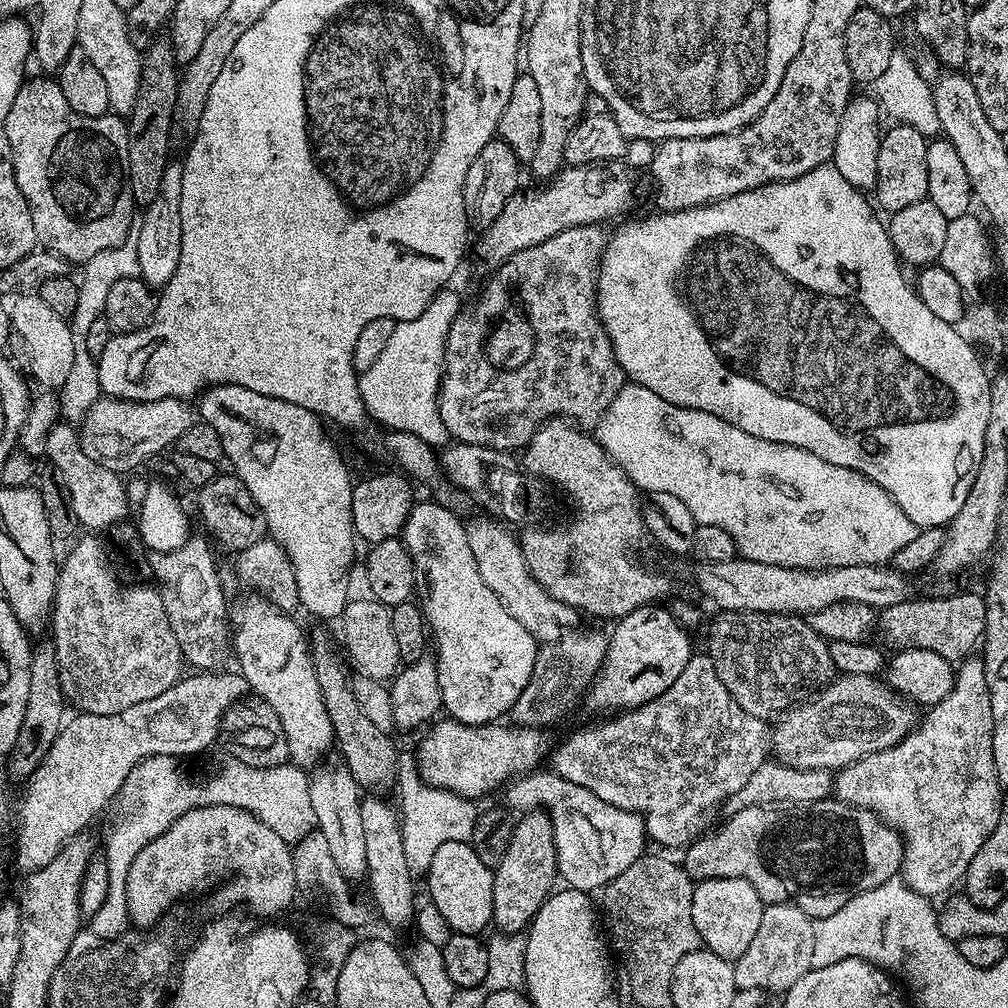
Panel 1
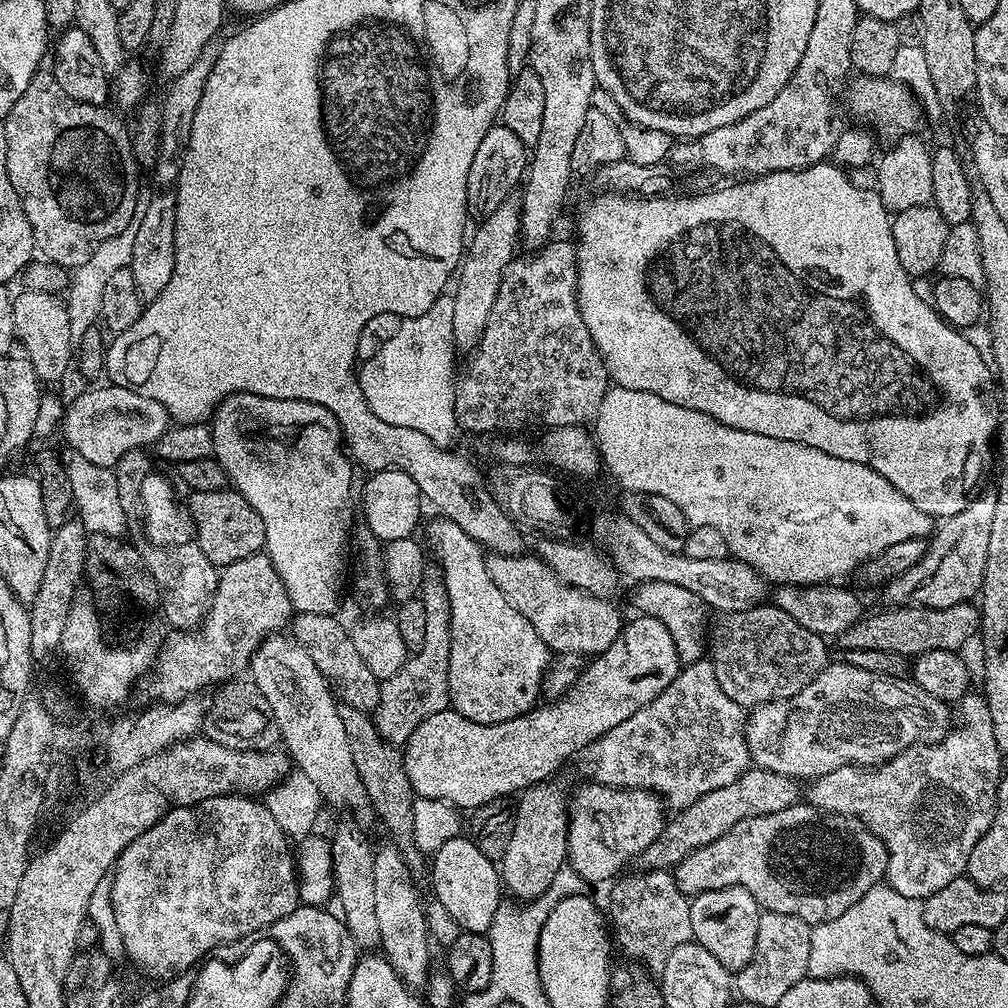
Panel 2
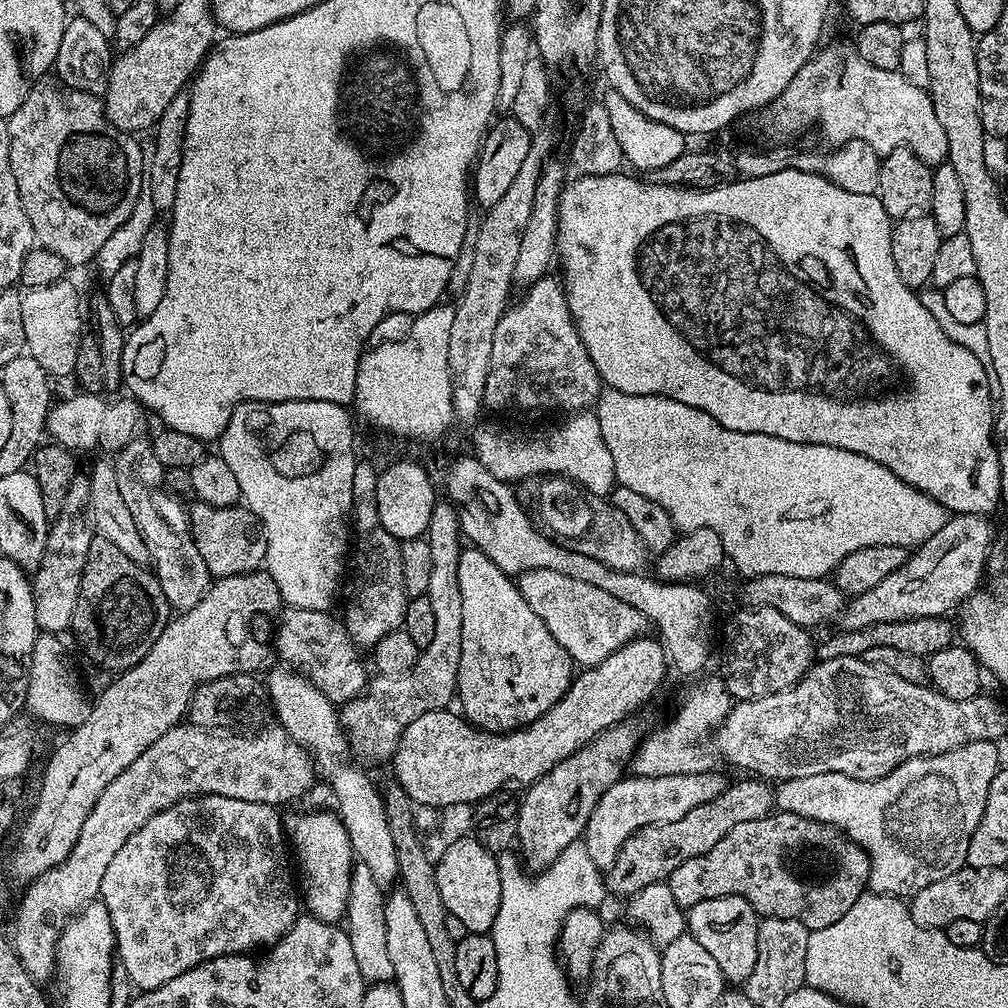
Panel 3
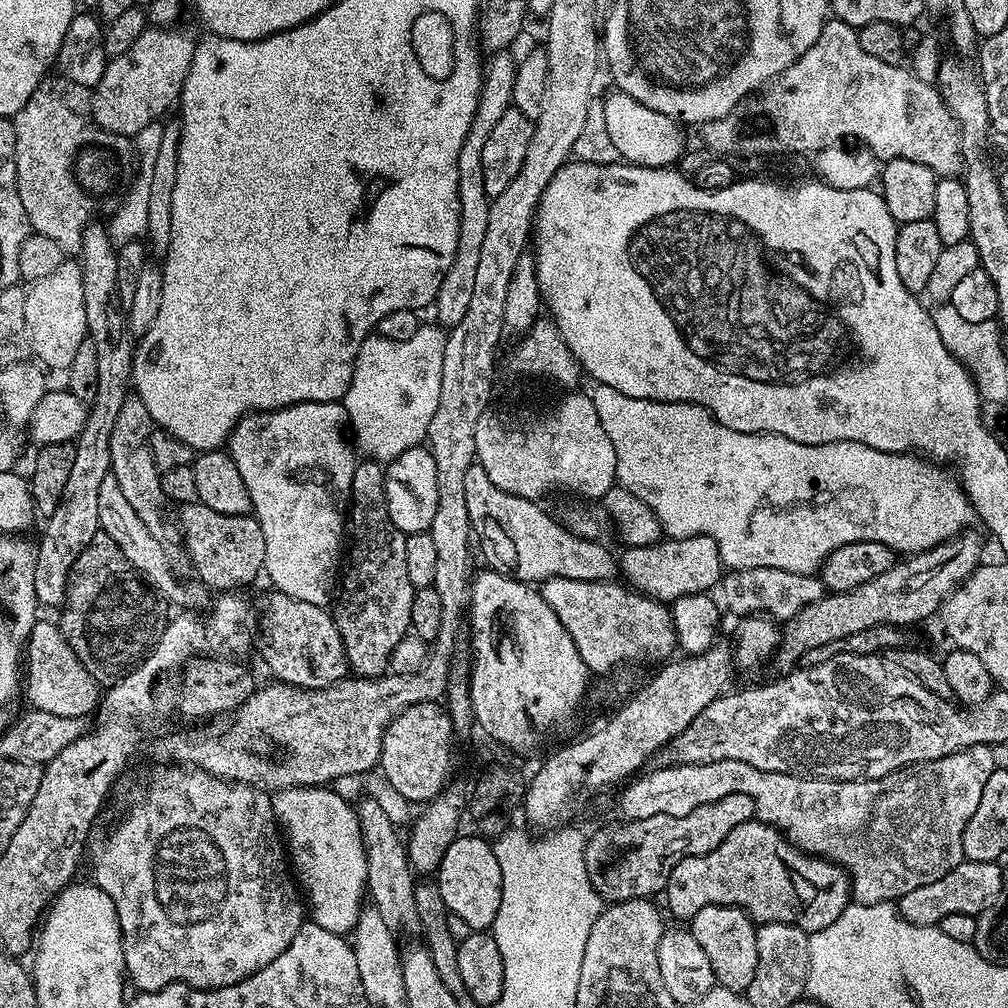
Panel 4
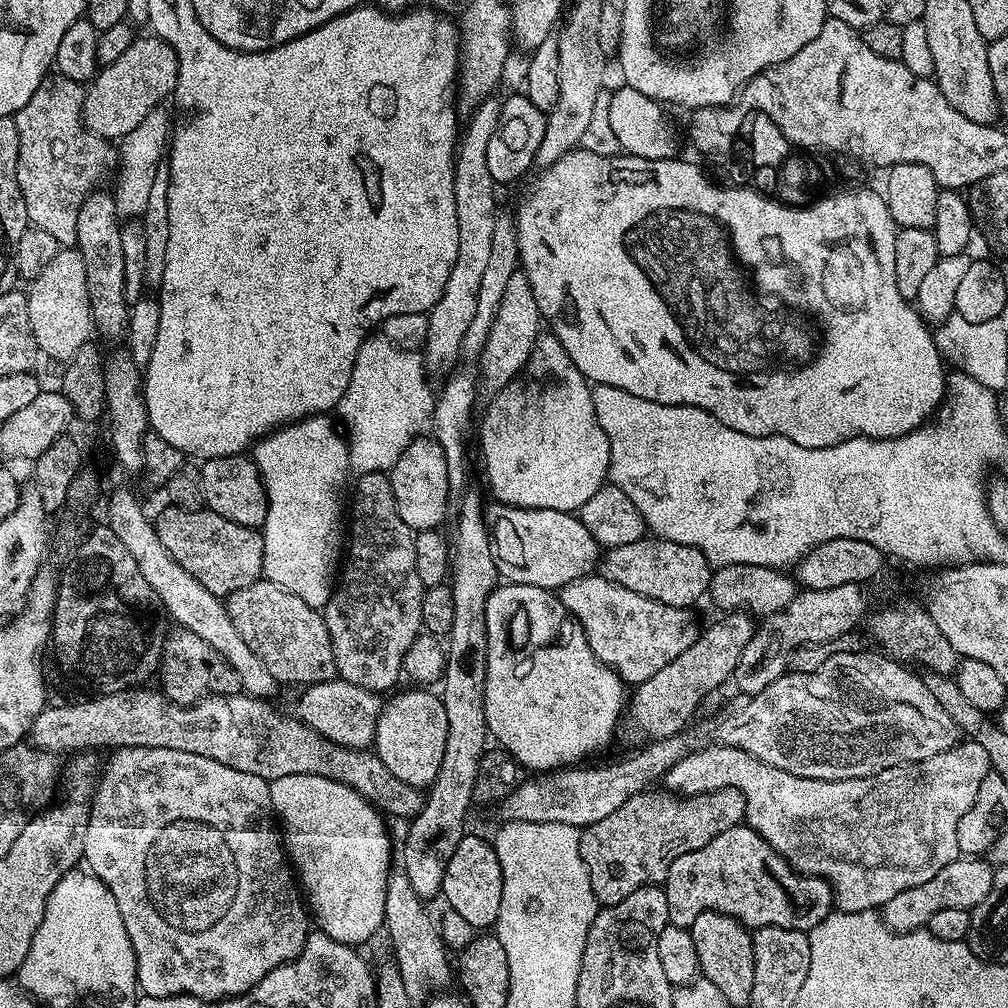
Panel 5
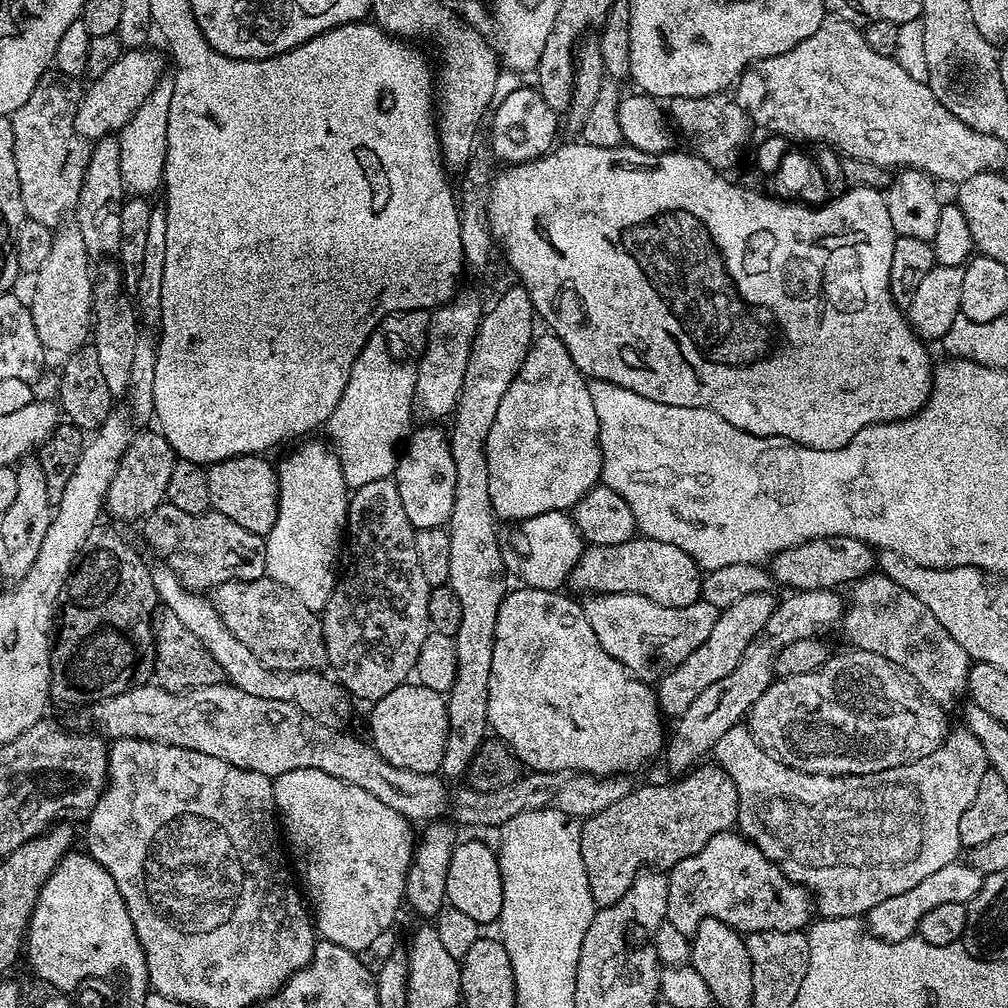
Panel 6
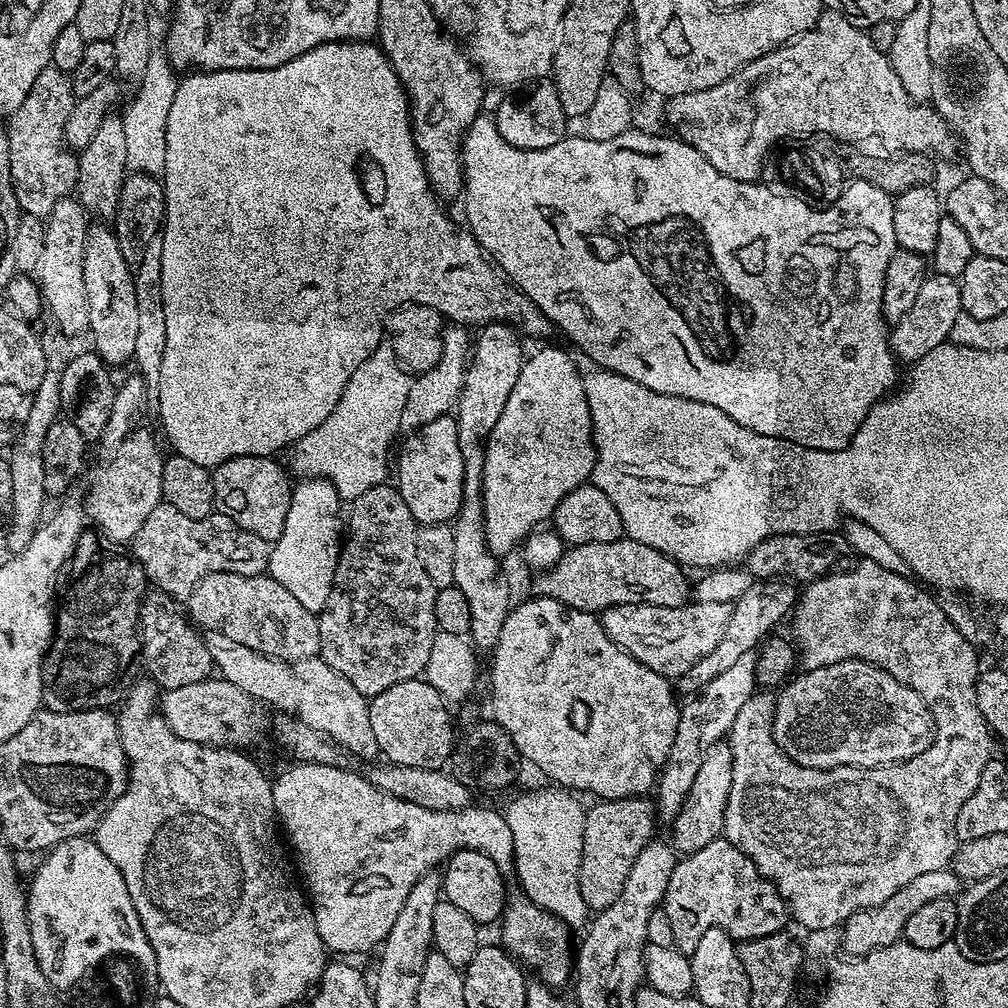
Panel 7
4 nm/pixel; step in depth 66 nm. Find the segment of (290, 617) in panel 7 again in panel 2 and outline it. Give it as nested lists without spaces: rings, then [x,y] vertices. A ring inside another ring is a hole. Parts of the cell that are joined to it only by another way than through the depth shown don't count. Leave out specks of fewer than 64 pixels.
[[[301,612],[294,620],[294,639],[310,654],[310,658],[314,658],[314,666],[318,666],[320,673],[328,679],[335,695],[343,703],[369,714],[375,713],[380,701],[381,681],[374,674],[370,674],[366,662],[362,662],[362,657],[354,647],[351,631],[347,627],[344,629],[336,619],[335,615]]]

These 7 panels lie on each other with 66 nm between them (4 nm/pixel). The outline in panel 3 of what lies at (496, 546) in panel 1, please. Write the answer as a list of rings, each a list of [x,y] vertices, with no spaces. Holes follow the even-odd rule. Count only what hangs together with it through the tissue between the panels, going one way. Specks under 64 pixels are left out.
[[[530,569],[518,576],[518,587],[522,598],[546,622],[546,630],[554,634],[558,646],[568,652],[577,665],[595,668],[598,662],[610,658],[626,642],[645,635],[650,625],[646,617],[634,606],[598,590],[590,582],[578,582],[578,578],[569,578],[567,574],[558,574],[558,570]]]

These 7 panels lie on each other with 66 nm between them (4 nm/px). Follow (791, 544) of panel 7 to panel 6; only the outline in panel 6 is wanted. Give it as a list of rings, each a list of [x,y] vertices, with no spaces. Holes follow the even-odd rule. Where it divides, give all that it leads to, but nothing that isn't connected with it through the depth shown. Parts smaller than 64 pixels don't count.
[[[827,536],[814,538],[798,546],[782,550],[770,561],[770,571],[777,585],[785,584],[792,592],[840,590],[843,584],[852,586],[873,571],[876,552],[865,540],[853,536]]]

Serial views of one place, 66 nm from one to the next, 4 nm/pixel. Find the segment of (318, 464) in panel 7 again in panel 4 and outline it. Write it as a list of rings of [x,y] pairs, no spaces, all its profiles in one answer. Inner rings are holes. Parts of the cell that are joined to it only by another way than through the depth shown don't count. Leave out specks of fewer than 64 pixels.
[[[424,322],[414,335],[406,338],[406,342],[394,342],[379,334],[370,335],[362,342],[358,358],[354,362],[350,386],[342,403],[348,412],[355,447],[361,453],[364,451],[363,455],[367,459],[387,462],[398,458],[398,454],[425,443],[434,410],[438,410],[438,398],[442,398],[442,354],[445,339],[446,332],[443,327]]]

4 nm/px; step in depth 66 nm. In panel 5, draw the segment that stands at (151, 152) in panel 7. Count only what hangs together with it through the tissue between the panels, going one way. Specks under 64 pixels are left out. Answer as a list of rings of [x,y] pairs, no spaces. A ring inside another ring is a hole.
[[[161,107],[155,108],[142,120],[137,129],[123,137],[118,148],[118,182],[113,189],[115,210],[121,219],[133,219],[143,215],[157,168],[165,159],[171,137],[172,122]]]

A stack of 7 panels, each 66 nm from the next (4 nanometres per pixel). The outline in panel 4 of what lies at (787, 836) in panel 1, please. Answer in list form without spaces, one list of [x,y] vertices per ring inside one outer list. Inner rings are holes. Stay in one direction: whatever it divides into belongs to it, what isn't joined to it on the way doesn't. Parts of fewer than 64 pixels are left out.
[[[753,818],[742,822],[742,826],[734,826],[734,830],[730,830],[730,834],[726,834],[726,838],[718,846],[714,846],[714,850],[710,850],[706,854],[687,856],[685,860],[678,862],[678,866],[674,866],[674,870],[670,870],[668,885],[665,886],[662,896],[663,899],[668,899],[669,910],[680,919],[677,920],[680,922],[691,921],[692,916],[698,914],[698,910],[702,910],[702,906],[734,906],[748,913],[748,917],[757,925],[789,924],[790,926],[798,926],[803,932],[811,934],[822,930],[826,926],[830,926],[830,922],[834,922],[834,918],[838,918],[838,914],[842,914],[842,910],[846,910],[846,906],[850,902],[851,894],[852,879],[848,876],[848,872],[842,865],[836,864],[832,860],[825,860],[819,856],[810,856],[800,848],[794,848],[779,828],[772,828],[769,824],[763,824],[760,820]]]

